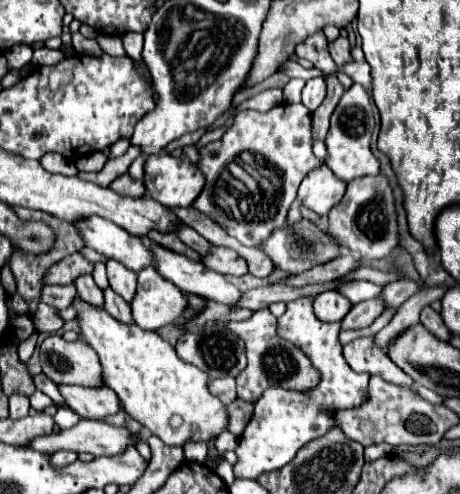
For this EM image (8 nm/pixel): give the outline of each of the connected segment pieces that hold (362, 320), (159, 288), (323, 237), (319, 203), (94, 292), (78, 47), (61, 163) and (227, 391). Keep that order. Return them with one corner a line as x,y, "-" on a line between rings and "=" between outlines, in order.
380,297
360,301
352,305
348,315
342,319
342,329
364,329
374,323
374,319
386,309
386,303
=
142,269
138,273
136,297
130,307
138,327
156,331
174,325
188,309
188,301
184,291
172,281
166,281
154,269
=
300,219
296,225
284,225
280,229
274,229
272,235
260,243
260,249
272,259
272,263
282,269
286,275
300,275
312,267
324,265
336,257
340,257
340,247
336,239
330,237
330,233
318,229
310,219
=
326,165
312,169
298,191
298,203
306,205
318,215
328,215
332,205
344,195
346,183
340,181
=
92,275
88,277
78,277
76,279
76,289
78,289
78,295
84,303
92,305
92,307
102,307
104,305
104,295
102,291
98,289
98,285
92,281
=
80,32
72,33
72,47
78,55
94,55
94,57
102,55
102,49
98,47
98,43
94,39
82,37
=
46,153
42,157
42,165
50,173
62,173
62,175
76,175
78,173
76,165
58,153
=
224,377
224,379
212,379
210,381
212,395
216,395
224,405
230,405
238,395
236,395
236,381
234,377

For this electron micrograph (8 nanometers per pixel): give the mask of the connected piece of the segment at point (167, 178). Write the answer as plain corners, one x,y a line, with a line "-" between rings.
168,153
148,157
144,169
144,185
148,195
168,209
190,207
206,181
204,173
194,163

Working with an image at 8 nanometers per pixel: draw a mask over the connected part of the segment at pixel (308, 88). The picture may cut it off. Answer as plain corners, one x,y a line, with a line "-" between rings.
320,77
310,79
302,89
302,103
310,111
316,111
320,107
320,103
324,101
324,97
326,97
326,85
324,85
324,81
320,81

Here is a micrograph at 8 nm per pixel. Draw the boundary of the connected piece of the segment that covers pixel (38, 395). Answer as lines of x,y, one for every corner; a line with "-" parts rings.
34,391
34,393
30,395
30,405
32,405
36,411
44,411
46,407
52,405
52,399
46,397
42,391

